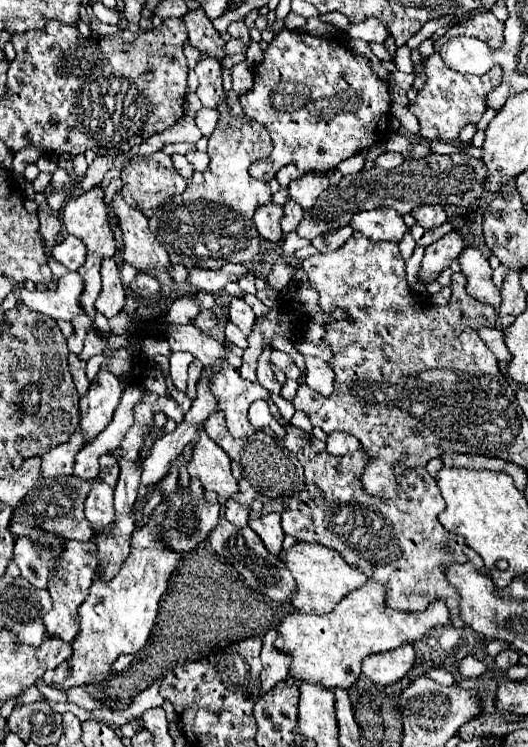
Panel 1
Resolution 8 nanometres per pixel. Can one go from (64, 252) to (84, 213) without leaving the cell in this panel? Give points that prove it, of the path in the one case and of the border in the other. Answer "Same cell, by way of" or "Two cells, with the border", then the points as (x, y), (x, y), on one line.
Two cells, with the border (69, 234), (81, 239), (81, 241), (83, 241), (83, 243), (85, 244), (85, 247), (87, 248), (87, 256), (85, 262), (77, 272)

